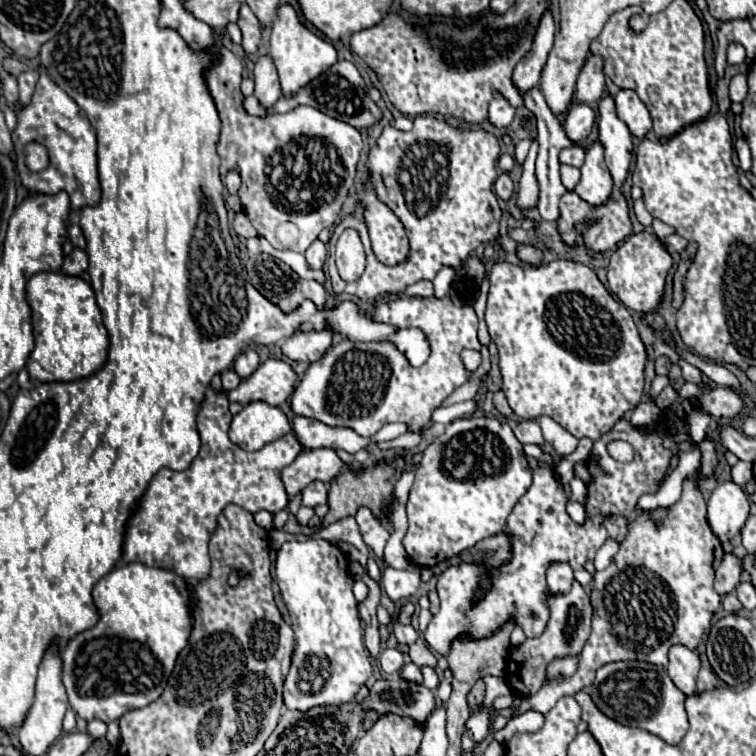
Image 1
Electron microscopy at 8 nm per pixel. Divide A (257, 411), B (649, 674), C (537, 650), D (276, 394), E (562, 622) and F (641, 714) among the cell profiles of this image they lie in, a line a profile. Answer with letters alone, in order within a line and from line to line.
A
B F
C E
D

